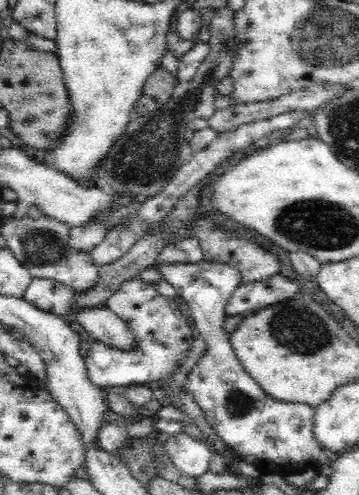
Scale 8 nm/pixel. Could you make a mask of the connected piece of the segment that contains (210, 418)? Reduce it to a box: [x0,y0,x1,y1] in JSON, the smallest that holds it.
[158,261,323,476]

